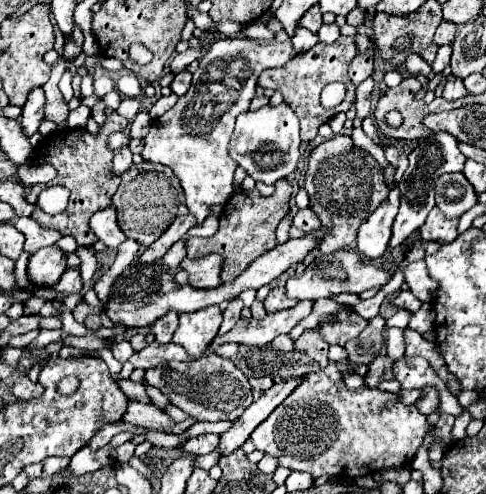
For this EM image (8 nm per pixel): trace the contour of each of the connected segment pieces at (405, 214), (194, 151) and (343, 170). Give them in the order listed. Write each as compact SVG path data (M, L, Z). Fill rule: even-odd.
M433 133L427 139L419 141L419 145L409 153L409 167L403 173L401 181L397 183L397 187L401 191L401 207L399 207L399 213L393 223L393 235L391 235L389 247L401 245L413 231L417 231L423 225L423 221L427 219L429 211L435 205L435 179L439 179L439 175L443 175L443 173L461 171L463 163L465 163L465 157L459 151L457 139L453 135Z
M243 37L217 39L209 53L201 59L199 69L193 73L191 89L187 95L161 117L157 117L143 139L143 159L151 163L163 163L175 171L185 191L185 203L189 213L201 225L213 205L225 205L233 195L233 173L237 163L229 157L227 145L233 133L233 125L239 113L249 111L249 103L255 97L257 77L263 69L283 67L295 57L291 41L261 45Z
M335 135L311 151L303 187L309 193L311 209L321 219L321 225L327 227L327 239L319 247L321 253L349 249L355 243L359 225L389 195L381 165L367 151L353 145L349 135Z

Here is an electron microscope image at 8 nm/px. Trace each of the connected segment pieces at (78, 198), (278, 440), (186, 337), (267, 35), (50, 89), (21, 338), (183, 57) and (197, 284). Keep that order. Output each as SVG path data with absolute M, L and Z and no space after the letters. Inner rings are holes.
M111 111L107 115L107 121L105 125L99 127L99 133L93 135L89 133L87 129L57 129L53 133L49 133L47 137L43 137L39 149L37 149L37 157L35 159L43 159L43 163L47 165L53 165L57 169L57 175L51 183L47 185L31 185L29 189L29 195L27 195L27 201L35 205L35 211L33 211L33 219L43 227L43 229L55 229L59 231L61 235L71 235L75 237L77 245L81 247L91 247L97 237L91 233L89 229L89 221L91 215L99 209L105 209L111 205L111 197L115 195L117 187L119 187L119 177L111 173L111 161L113 161L113 151L107 149L107 135L111 131L123 131L127 129L129 121L125 117L121 117L117 111ZM49 185L65 185L69 191L71 191L71 197L69 197L69 205L63 213L59 215L47 215L45 211L41 211L41 207L37 207L37 197L39 193L49 187Z
M333 361L321 371L309 373L303 377L301 385L263 421L257 431L253 431L254 447L264 454L273 455L281 467L289 467L293 471L305 471L313 477L363 477L373 475L375 471L387 467L401 467L413 459L417 453L423 435L427 433L429 425L425 415L419 413L417 405L403 405L395 393L387 393L381 389L347 389L343 385L343 377Z
M217 305L203 307L193 313L183 313L179 315L179 327L173 335L173 343L183 345L191 359L197 359L215 337L219 325L221 309Z
M252 23L249 26L243 27L241 32L249 39L254 40L267 40L272 39L275 34L271 32L265 24Z
M53 67L51 71L51 79L47 81L47 85L43 85L43 91L45 91L45 119L47 121L53 121L53 123L65 123L67 121L67 113L69 113L69 107L67 103L63 101L63 95L57 87L59 79L63 75L63 67Z
M35 329L25 334L15 336L11 338L9 342L9 346L20 347L20 348L26 347L37 337L38 332L39 330Z
M187 49L187 51L183 51L183 53L177 53L175 59L173 59L171 65L169 65L171 73L179 73L187 69L195 59L199 59L199 55L201 55L201 49Z
M205 255L199 259L185 257L181 261L181 269L189 275L189 285L195 289L213 289L219 287L219 271L223 257L221 255Z

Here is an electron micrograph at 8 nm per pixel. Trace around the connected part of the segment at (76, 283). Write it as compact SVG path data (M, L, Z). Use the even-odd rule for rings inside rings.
M67 267L65 273L63 273L63 277L59 279L59 283L53 289L69 295L69 293L79 293L81 287L83 287L83 281L81 281L79 267Z

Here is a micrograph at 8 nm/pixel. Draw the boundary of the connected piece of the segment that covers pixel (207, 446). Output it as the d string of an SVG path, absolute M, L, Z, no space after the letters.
M199 435L191 437L181 445L181 451L191 451L195 455L205 455L211 453L219 443L219 435Z

